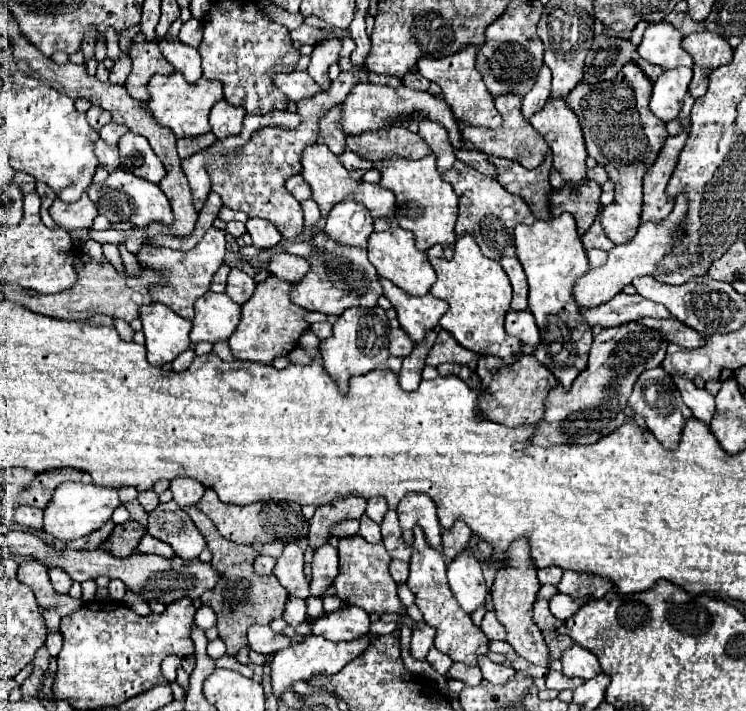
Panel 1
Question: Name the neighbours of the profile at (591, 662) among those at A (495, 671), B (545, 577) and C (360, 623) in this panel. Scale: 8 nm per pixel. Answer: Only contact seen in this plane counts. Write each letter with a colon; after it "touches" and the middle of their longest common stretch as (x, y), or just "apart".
A: apart
B: apart
C: apart

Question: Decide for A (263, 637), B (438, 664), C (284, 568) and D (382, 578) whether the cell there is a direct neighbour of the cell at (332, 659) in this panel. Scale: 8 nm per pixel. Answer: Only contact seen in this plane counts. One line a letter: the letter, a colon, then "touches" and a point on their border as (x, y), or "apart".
A: touches (282, 649)
B: apart
C: apart
D: apart

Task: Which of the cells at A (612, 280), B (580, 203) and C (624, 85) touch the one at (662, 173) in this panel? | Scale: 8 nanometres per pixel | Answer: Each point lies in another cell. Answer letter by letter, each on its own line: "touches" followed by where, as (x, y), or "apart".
A: touches (663, 218)
B: apart
C: touches (644, 175)

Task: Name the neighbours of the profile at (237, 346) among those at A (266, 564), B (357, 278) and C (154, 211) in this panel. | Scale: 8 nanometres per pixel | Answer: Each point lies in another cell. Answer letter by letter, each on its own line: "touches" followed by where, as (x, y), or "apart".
A: apart
B: touches (293, 302)
C: apart

